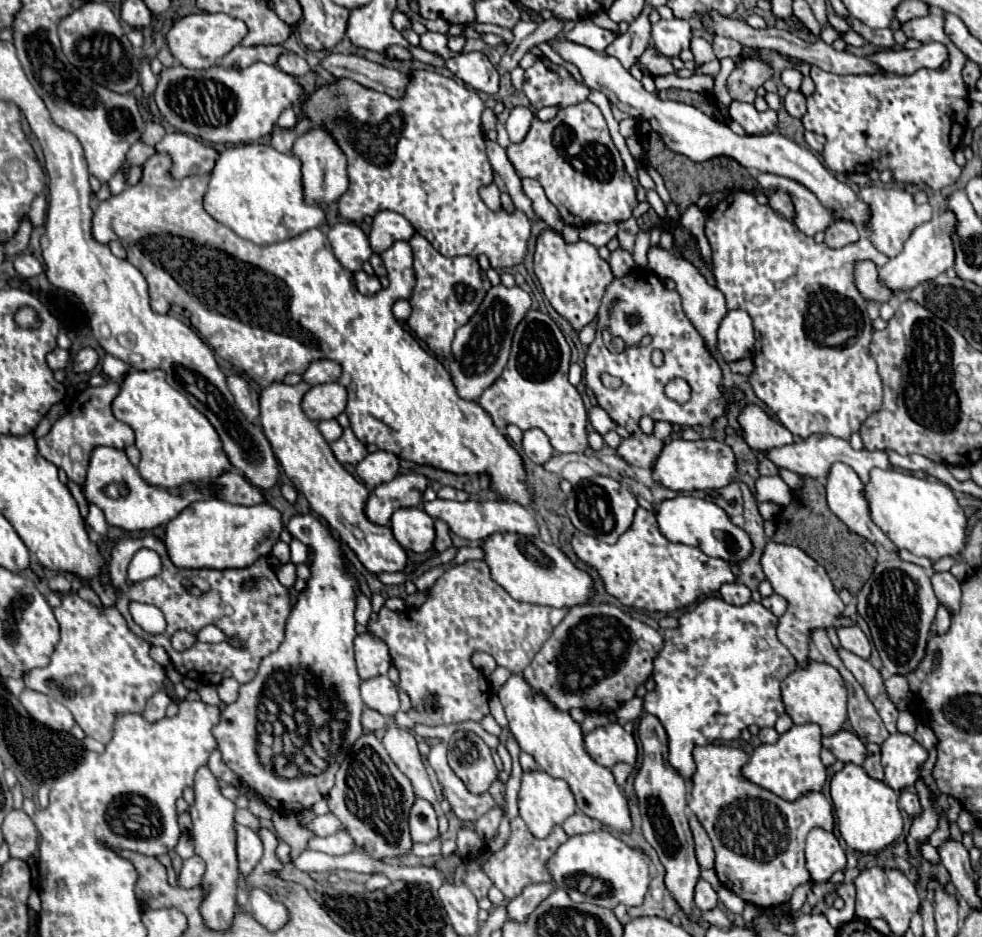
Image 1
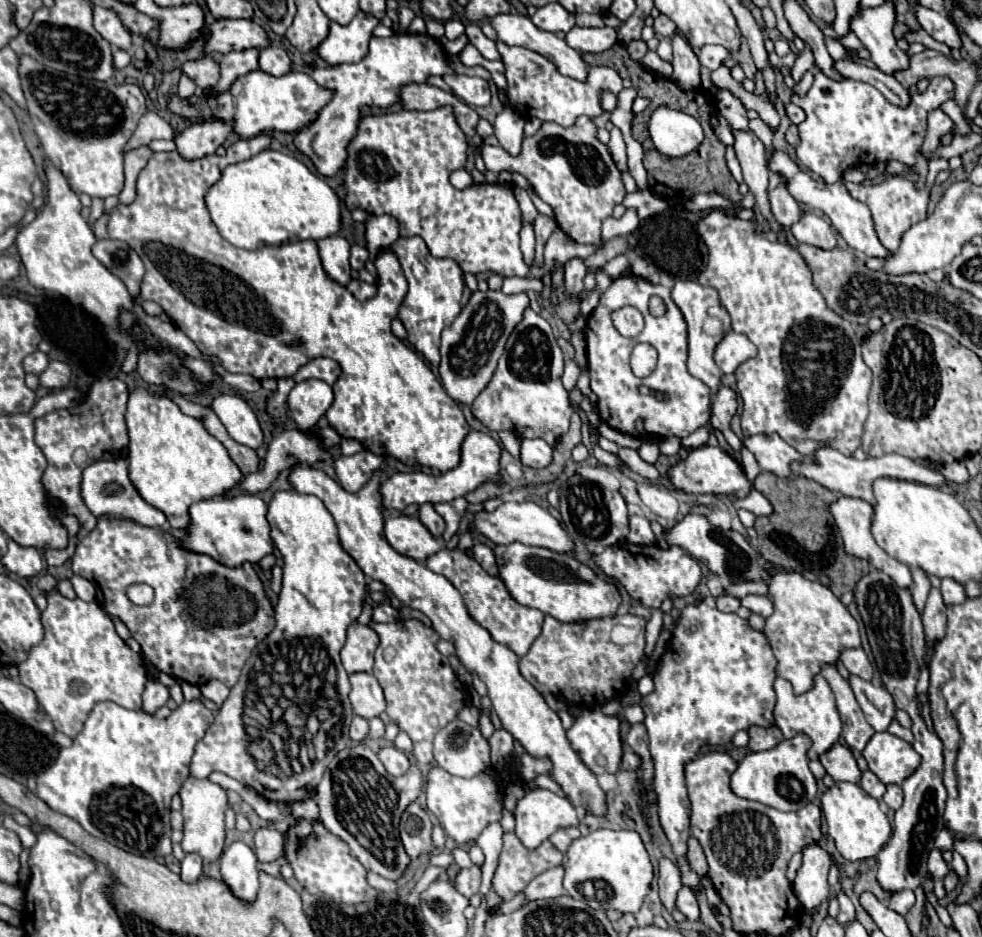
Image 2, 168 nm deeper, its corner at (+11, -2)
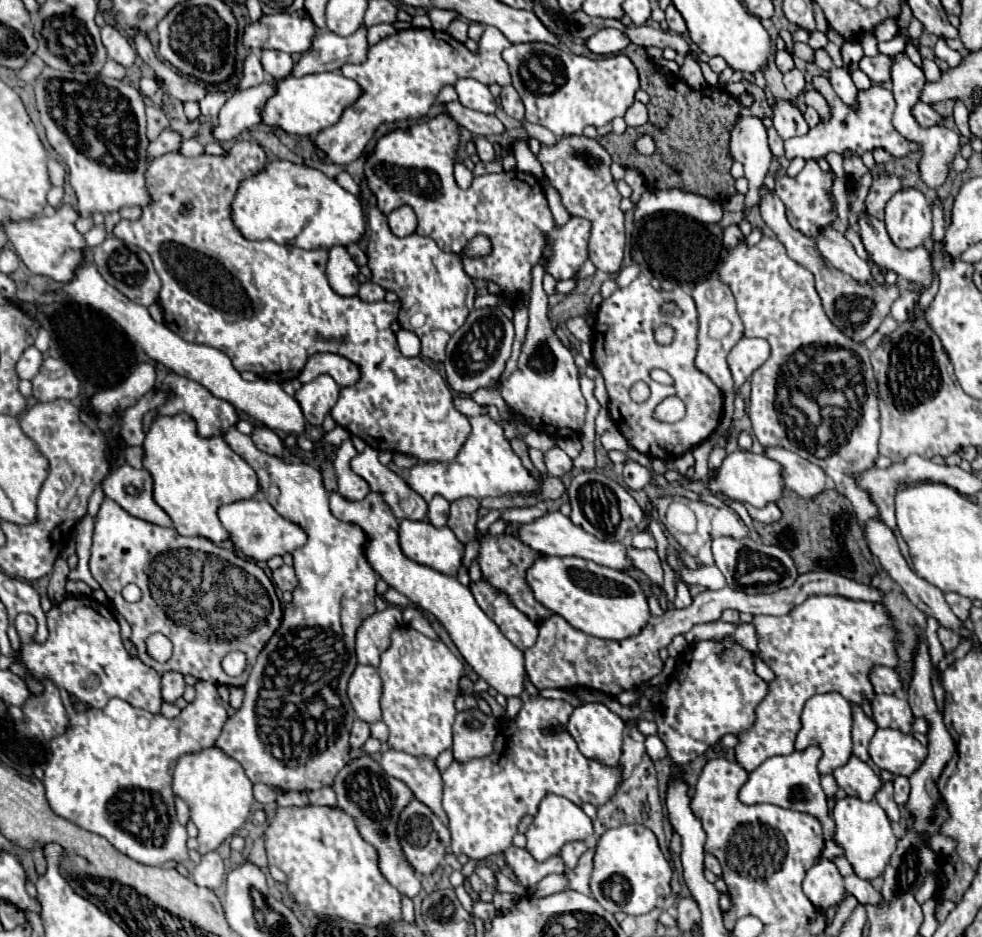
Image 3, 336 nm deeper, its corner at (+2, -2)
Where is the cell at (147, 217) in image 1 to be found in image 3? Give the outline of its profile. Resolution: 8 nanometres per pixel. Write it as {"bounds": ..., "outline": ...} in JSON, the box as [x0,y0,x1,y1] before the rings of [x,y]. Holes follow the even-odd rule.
{"bounds":[114,142,470,462],"outline":[[[234,142],[226,156],[202,154],[198,158],[186,158],[180,152],[170,152],[150,162],[146,182],[152,202],[142,210],[140,220],[120,220],[114,228],[114,236],[150,254],[154,270],[162,280],[158,304],[164,314],[164,324],[186,342],[218,348],[232,360],[238,372],[250,370],[260,378],[280,384],[298,378],[306,360],[318,352],[346,356],[360,366],[362,378],[354,386],[340,390],[340,400],[330,412],[336,424],[362,438],[374,450],[402,452],[422,462],[452,460],[470,434],[470,422],[454,408],[452,390],[436,370],[422,358],[404,358],[400,354],[396,336],[390,328],[398,316],[400,304],[388,304],[386,300],[362,302],[356,296],[342,298],[332,292],[326,278],[328,252],[302,250],[272,240],[246,240],[238,228],[234,228],[230,208],[238,184],[262,172],[264,166],[266,152],[258,142]],[[184,202],[192,204],[188,216],[178,214]],[[346,336],[352,338],[352,346],[348,348],[340,346],[340,340]]]}

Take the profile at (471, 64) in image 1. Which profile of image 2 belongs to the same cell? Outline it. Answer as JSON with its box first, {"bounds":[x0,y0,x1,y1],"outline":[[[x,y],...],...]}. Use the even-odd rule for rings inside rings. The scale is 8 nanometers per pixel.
{"bounds":[443,74,491,106],"outline":[[[449,74],[449,76],[443,76],[443,80],[453,90],[455,96],[459,96],[463,102],[467,102],[471,106],[487,106],[491,100],[489,82],[479,76]]]}

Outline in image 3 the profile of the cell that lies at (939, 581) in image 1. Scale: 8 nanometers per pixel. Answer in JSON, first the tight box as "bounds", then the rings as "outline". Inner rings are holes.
{"bounds":[938,628,960,652],"outline":[[[940,628],[938,630],[938,638],[940,638],[940,642],[942,642],[942,646],[944,646],[946,652],[952,652],[960,644],[958,634],[952,632],[952,630],[948,630],[948,628]]]}

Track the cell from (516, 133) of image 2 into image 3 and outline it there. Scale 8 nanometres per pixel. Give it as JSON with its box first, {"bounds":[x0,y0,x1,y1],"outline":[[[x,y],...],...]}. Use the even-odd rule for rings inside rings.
{"bounds":[514,140,542,178],"outline":[[[518,140],[514,144],[514,156],[516,156],[516,162],[518,162],[518,168],[522,172],[530,172],[534,174],[536,178],[542,178],[542,166],[540,162],[534,158],[534,154],[530,152],[528,144],[524,140]]]}

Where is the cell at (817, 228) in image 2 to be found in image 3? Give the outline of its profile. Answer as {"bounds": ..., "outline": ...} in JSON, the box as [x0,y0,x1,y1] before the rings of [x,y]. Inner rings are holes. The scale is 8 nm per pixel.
{"bounds":[814,228,874,284],"outline":[[[826,228],[814,240],[816,240],[820,254],[834,268],[850,274],[858,284],[868,284],[874,280],[870,266],[854,252],[854,246],[840,232],[836,232],[834,228]]]}

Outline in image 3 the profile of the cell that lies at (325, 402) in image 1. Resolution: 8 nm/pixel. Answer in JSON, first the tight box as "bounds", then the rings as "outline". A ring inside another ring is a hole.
{"bounds":[294,374,340,426],"outline":[[[322,374],[312,382],[302,384],[300,390],[296,390],[294,398],[300,404],[306,422],[312,426],[320,426],[324,422],[324,416],[336,404],[338,394],[340,394],[340,386],[328,374]]]}

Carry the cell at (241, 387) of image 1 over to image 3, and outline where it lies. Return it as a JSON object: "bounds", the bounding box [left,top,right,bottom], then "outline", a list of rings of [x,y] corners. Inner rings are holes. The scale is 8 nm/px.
{"bounds":[252,426,284,456],"outline":[[[264,426],[254,428],[254,432],[252,432],[252,440],[254,440],[256,448],[262,450],[262,452],[266,452],[266,454],[282,456],[282,452],[284,452],[284,444],[282,444],[282,440],[280,440],[272,430],[268,430],[268,428],[264,428]]]}

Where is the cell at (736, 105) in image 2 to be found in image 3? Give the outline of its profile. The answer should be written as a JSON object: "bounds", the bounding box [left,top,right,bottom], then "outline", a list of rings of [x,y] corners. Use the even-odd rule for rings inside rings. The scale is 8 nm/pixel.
{"bounds":[728,116,772,219],"outline":[[[748,116],[738,120],[734,130],[730,132],[728,156],[732,162],[740,162],[744,166],[744,178],[748,180],[748,192],[744,194],[745,219],[748,212],[760,202],[760,188],[772,162],[768,134],[760,118]]]}

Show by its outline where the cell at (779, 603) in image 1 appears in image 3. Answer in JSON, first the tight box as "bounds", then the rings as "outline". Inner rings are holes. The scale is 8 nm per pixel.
{"bounds":[732,624,758,654],"outline":[[[740,624],[734,632],[732,638],[736,644],[740,644],[742,648],[746,648],[750,654],[754,654],[758,650],[758,640],[756,640],[756,632],[752,624]]]}

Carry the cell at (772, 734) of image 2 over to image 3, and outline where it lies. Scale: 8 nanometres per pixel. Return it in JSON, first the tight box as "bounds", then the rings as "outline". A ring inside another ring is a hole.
{"bounds":[734,596,898,772],"outline":[[[812,596],[804,604],[794,606],[786,616],[754,616],[752,624],[758,638],[758,656],[774,672],[774,680],[768,682],[768,692],[756,708],[754,724],[738,734],[738,744],[734,746],[736,762],[746,770],[754,772],[770,756],[788,756],[794,752],[794,740],[802,728],[800,714],[808,698],[814,694],[838,692],[850,704],[862,706],[864,700],[872,702],[874,688],[870,684],[870,672],[874,666],[898,668],[898,638],[890,612],[882,604],[856,602],[842,596]]]}

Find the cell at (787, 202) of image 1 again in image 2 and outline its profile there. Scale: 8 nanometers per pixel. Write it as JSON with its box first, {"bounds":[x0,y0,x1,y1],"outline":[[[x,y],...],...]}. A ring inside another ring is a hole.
{"bounds":[769,182,803,226],"outline":[[[781,182],[775,190],[769,192],[769,206],[771,206],[773,218],[781,226],[793,226],[803,214],[803,208],[799,206],[799,202],[787,192],[785,182]]]}

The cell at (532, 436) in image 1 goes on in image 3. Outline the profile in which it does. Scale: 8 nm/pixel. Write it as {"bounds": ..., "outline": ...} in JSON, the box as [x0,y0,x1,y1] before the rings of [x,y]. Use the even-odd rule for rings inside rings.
{"bounds":[544,448,574,478],"outline":[[[550,448],[544,454],[544,460],[546,460],[546,468],[548,468],[550,476],[562,478],[566,472],[570,472],[574,468],[572,458],[564,450],[560,450],[560,448]]]}

